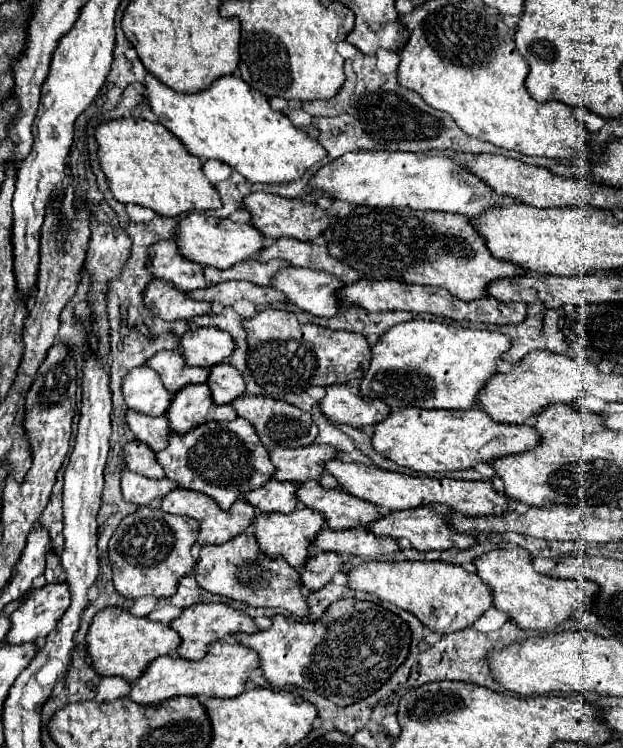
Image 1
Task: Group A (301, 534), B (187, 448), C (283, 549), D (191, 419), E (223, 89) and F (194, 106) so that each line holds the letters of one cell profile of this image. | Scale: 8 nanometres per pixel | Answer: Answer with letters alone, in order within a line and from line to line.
A C
B
D
E F

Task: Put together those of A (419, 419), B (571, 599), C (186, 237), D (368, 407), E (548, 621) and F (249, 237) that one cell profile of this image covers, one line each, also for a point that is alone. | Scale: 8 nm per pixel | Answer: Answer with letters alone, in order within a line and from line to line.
A
B E
C F
D

